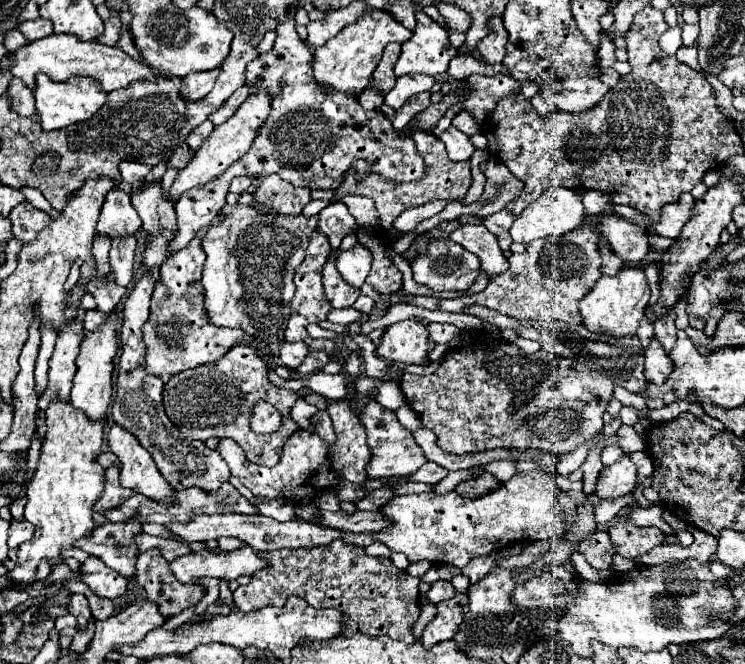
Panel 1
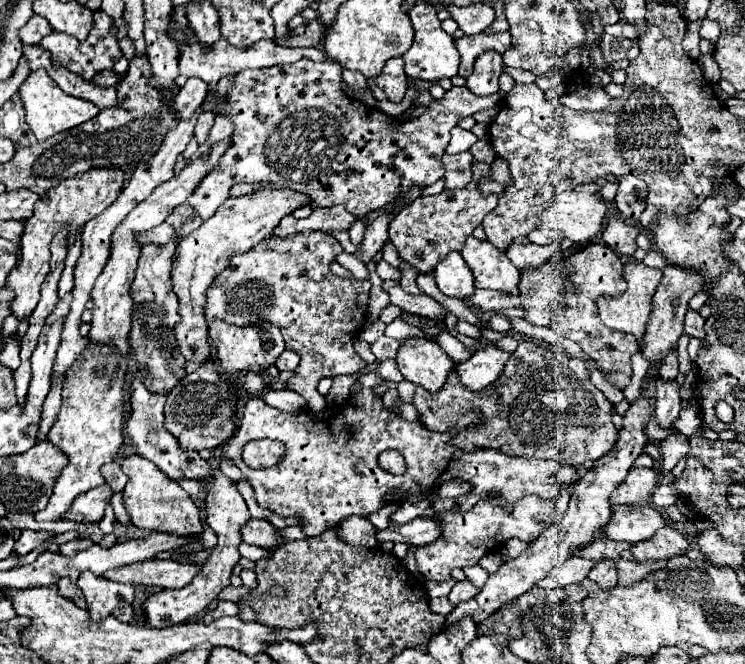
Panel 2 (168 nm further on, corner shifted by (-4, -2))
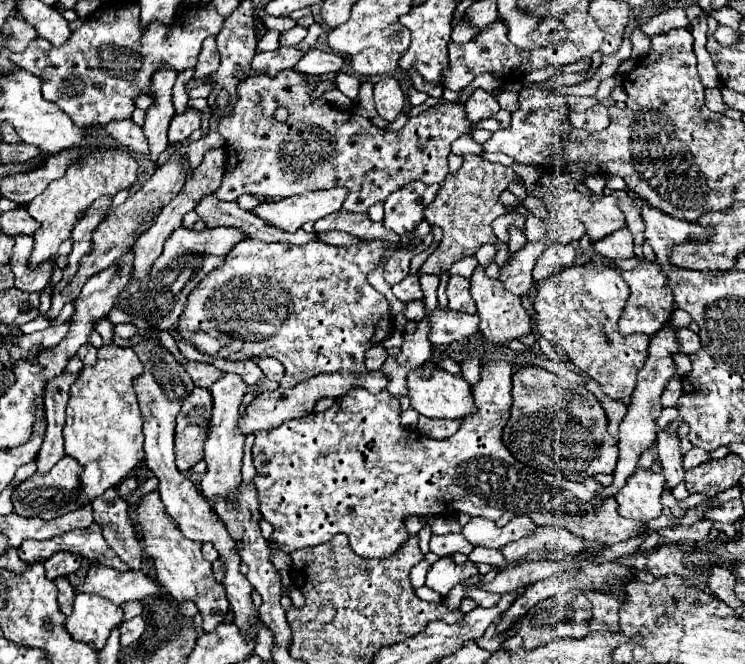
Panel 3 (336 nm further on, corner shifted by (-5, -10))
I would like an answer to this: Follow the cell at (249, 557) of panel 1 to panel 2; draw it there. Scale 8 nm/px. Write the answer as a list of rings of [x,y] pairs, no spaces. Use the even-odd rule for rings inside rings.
[[[143,560],[123,568],[115,568],[105,572],[109,580],[117,580],[123,584],[153,584],[159,588],[183,588],[191,584],[191,580],[201,572],[201,564],[185,564],[179,560]]]

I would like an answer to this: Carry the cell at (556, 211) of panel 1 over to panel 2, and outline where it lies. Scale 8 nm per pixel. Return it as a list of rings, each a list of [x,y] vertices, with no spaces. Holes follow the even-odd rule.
[[[561,192],[551,206],[539,214],[537,230],[561,230],[573,242],[587,242],[603,228],[607,204],[599,194]]]

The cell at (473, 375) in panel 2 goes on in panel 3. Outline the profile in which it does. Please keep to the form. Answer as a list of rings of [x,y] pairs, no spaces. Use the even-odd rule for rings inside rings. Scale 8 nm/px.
[[[492,362],[486,364],[482,368],[482,378],[478,384],[472,386],[472,396],[474,396],[474,404],[478,408],[478,412],[474,416],[470,416],[470,420],[462,420],[462,426],[458,428],[458,432],[450,438],[444,440],[434,440],[434,438],[426,438],[420,432],[410,432],[406,428],[402,428],[400,424],[400,404],[396,398],[392,398],[388,392],[380,392],[378,396],[370,394],[370,392],[362,392],[360,388],[354,392],[348,392],[346,396],[342,396],[342,400],[336,400],[332,404],[330,410],[326,410],[324,414],[310,414],[302,420],[288,420],[286,424],[282,424],[282,428],[276,428],[274,432],[256,432],[256,442],[252,448],[252,456],[254,456],[254,466],[256,466],[256,490],[258,490],[258,500],[260,500],[260,512],[264,516],[264,520],[268,520],[274,526],[274,532],[270,536],[270,542],[274,542],[282,552],[290,554],[294,550],[300,548],[308,548],[308,546],[316,546],[322,542],[328,542],[332,536],[336,534],[346,534],[350,536],[350,548],[362,556],[362,558],[388,558],[392,554],[396,554],[400,550],[400,546],[404,544],[404,540],[408,538],[408,534],[404,532],[404,520],[408,516],[438,516],[438,514],[450,514],[452,512],[462,512],[468,516],[482,516],[492,520],[496,526],[506,526],[514,516],[528,516],[532,518],[534,524],[562,524],[566,526],[570,532],[574,532],[576,536],[582,536],[590,542],[602,542],[602,544],[616,544],[622,540],[628,540],[632,536],[640,534],[642,524],[634,524],[634,520],[626,520],[618,514],[618,502],[614,496],[604,496],[600,502],[596,502],[596,496],[602,492],[602,484],[596,482],[594,478],[586,480],[584,484],[576,484],[576,482],[568,482],[568,480],[558,480],[550,474],[542,474],[536,472],[528,466],[524,466],[522,462],[518,462],[510,450],[504,446],[502,442],[502,430],[504,424],[508,422],[510,416],[510,406],[512,406],[512,368],[506,362]]]

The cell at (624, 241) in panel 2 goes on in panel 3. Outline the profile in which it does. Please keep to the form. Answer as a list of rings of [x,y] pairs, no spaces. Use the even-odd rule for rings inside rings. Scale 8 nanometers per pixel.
[[[622,228],[598,242],[594,242],[594,252],[602,258],[608,260],[618,260],[618,258],[634,258],[634,242],[632,242],[632,234],[628,228]]]

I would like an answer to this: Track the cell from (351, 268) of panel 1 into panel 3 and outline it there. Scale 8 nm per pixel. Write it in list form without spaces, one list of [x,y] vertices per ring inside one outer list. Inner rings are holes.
[[[414,180],[388,196],[384,202],[384,224],[386,228],[404,234],[412,232],[416,224],[424,218],[424,210],[434,202],[440,184],[426,184]]]

